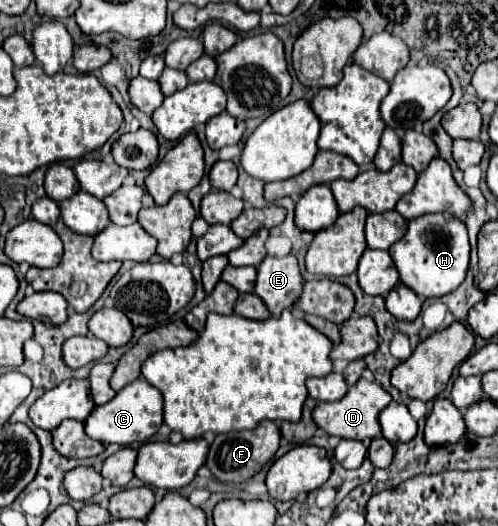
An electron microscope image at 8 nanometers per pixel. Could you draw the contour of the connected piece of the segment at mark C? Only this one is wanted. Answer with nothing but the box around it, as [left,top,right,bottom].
[84,377,162,447]

